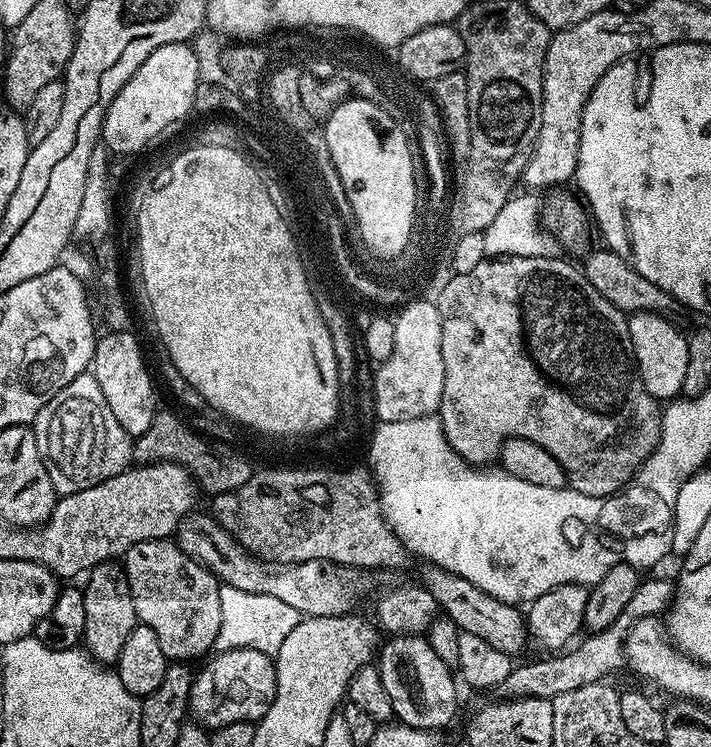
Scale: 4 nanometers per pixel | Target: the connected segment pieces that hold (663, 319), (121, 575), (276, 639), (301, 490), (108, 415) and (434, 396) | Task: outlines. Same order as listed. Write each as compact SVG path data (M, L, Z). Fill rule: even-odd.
M633 312L628 316L628 337L632 343L632 355L636 361L636 367L640 370L640 377L650 390L650 394L657 402L671 402L684 391L686 382L686 362L688 361L688 336L680 333L671 324L667 315L659 312Z
M105 562L91 569L86 579L88 585L82 588L86 602L86 630L82 644L99 664L112 666L122 654L122 646L126 646L130 630L134 630L138 623L128 575L124 572L123 563Z
M223 585L220 590L222 598L222 626L218 629L218 638L216 639L216 652L225 652L231 648L253 648L262 650L267 656L275 657L276 651L286 642L290 630L298 626L302 615L293 606L286 605L279 598L272 598L269 594L246 593L245 590L235 589L234 586Z
M280 466L284 468L268 468L265 472L253 471L252 477L241 488L230 490L228 493L217 495L211 502L211 511L215 520L225 528L233 537L252 555L262 560L273 560L278 563L302 563L310 559L331 560L334 564L343 564L346 567L363 569L395 569L400 570L407 560L410 560L410 553L404 547L404 543L396 536L396 532L389 524L387 516L384 515L384 505L378 491L378 485L373 473L367 467L350 468L354 466Z
M91 371L82 373L70 386L66 386L36 415L34 421L38 450L44 459L46 470L50 474L52 484L56 487L60 496L69 496L78 490L86 490L98 486L98 482L106 482L106 478L114 478L114 474L123 472L133 463L132 446L133 437L128 435L122 426L118 426L118 418L106 403L102 395L102 386L98 386L96 377Z
M416 300L395 317L394 350L376 372L374 416L380 422L406 422L410 418L436 416L444 389L442 318L439 307L428 300Z

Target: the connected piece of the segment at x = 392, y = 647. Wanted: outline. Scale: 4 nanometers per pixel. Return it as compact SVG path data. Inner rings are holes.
M396 634L383 641L378 652L382 686L390 694L395 719L412 728L444 730L456 716L456 682L453 669L442 662L420 634Z

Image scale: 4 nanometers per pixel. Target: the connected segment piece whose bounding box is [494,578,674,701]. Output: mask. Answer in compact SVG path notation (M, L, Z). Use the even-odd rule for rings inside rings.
M641 579L638 590L634 598L630 598L626 610L622 610L622 614L618 614L618 618L610 626L606 626L606 630L585 635L585 640L577 648L572 646L559 654L544 654L541 660L528 660L525 664L517 663L510 670L510 674L494 689L495 695L500 698L533 696L552 701L558 694L578 690L578 686L590 686L607 681L612 678L608 676L614 675L620 667L622 669L625 667L624 643L634 622L638 622L638 618L667 613L673 595L674 584L671 579L669 581Z

